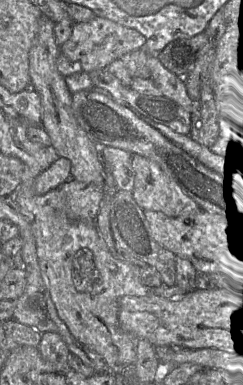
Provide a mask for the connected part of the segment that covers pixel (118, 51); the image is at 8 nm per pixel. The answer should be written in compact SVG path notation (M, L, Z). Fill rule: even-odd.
M96 16L87 22L74 23L70 38L60 46L61 53L72 62L81 64L85 73L105 68L115 60L136 50L145 50L146 38L137 30Z

